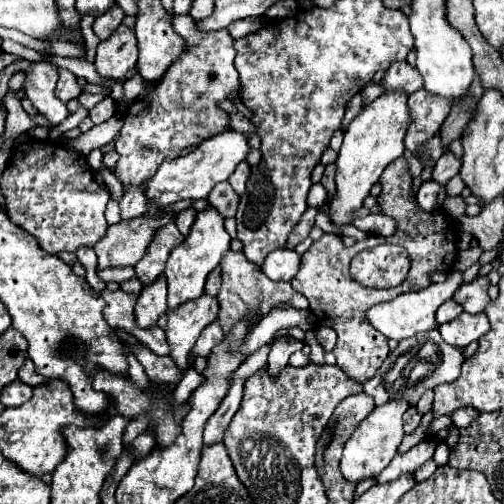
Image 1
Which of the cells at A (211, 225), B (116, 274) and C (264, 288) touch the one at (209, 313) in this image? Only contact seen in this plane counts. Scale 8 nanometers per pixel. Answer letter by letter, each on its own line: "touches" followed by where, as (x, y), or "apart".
A: touches (184, 304)
B: apart
C: touches (219, 307)

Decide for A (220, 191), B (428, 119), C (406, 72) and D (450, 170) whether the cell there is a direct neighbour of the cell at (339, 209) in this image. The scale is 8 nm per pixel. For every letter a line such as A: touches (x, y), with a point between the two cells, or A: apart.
A: apart
B: touches (409, 121)
C: touches (396, 90)
D: apart

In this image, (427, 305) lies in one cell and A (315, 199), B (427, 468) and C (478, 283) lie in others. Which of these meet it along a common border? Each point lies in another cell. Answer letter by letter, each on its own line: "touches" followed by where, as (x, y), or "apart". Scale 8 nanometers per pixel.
A: apart
B: apart
C: touches (455, 291)

